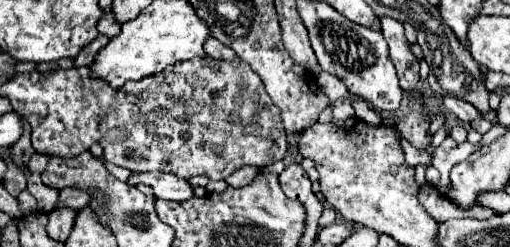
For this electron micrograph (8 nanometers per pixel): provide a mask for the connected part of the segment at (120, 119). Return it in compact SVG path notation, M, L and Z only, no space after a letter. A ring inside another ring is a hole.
M205 55L203 59L175 63L157 75L127 81L117 89L111 111L103 117L103 123L99 123L99 135L105 161L135 173L165 171L181 179L195 175L207 175L211 181L225 179L243 165L267 167L281 161L287 151L287 137L283 121L279 119L279 109L267 99L259 75L255 75L239 57L227 61Z

